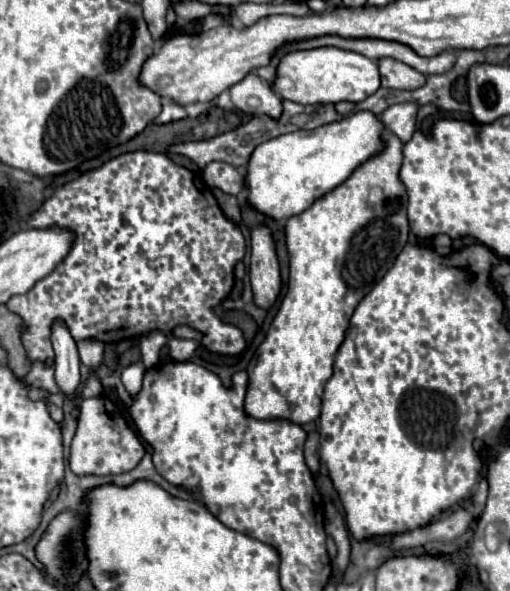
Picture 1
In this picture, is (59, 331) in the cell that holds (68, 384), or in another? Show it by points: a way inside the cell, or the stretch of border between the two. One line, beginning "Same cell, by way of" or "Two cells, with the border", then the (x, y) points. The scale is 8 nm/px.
Same cell, by way of (67, 384)

